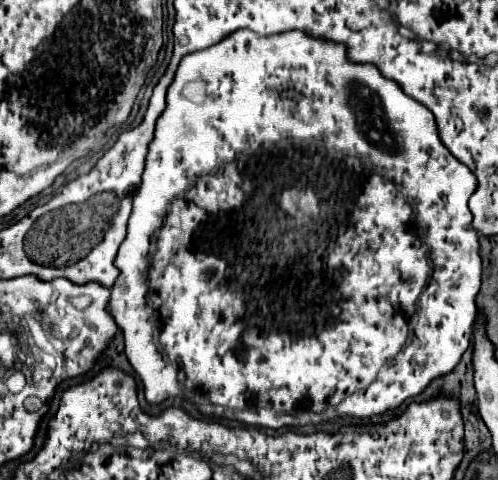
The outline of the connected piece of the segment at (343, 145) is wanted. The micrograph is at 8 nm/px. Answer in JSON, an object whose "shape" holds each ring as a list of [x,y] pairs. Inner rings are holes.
{"shape":[[[236,30],[226,40],[214,44],[214,48],[206,48],[202,52],[184,56],[174,76],[174,82],[168,88],[166,112],[158,120],[158,128],[146,158],[146,172],[142,174],[142,184],[134,194],[134,210],[128,220],[128,236],[122,242],[122,248],[118,250],[118,256],[116,256],[116,266],[120,268],[120,276],[114,284],[114,298],[110,298],[110,312],[118,328],[124,332],[124,344],[126,344],[124,352],[130,364],[134,366],[134,370],[140,374],[146,400],[150,404],[158,404],[166,398],[189,396],[196,407],[200,408],[200,412],[204,412],[206,416],[234,418],[258,428],[278,430],[284,426],[318,424],[330,418],[338,418],[342,414],[350,414],[356,418],[370,418],[386,410],[398,408],[406,398],[418,396],[434,378],[452,372],[468,348],[472,324],[476,318],[474,298],[480,290],[480,272],[482,272],[478,234],[472,228],[472,214],[468,210],[468,198],[474,194],[474,188],[476,188],[476,178],[472,176],[472,172],[464,164],[458,164],[458,160],[454,160],[448,148],[440,142],[436,124],[434,124],[434,114],[422,104],[418,104],[416,100],[410,100],[410,96],[406,96],[402,88],[398,88],[398,84],[394,84],[392,80],[386,80],[372,64],[368,66],[350,64],[346,60],[346,50],[340,44],[334,44],[328,40],[314,40],[312,36],[306,36],[304,32],[298,32],[298,30],[282,32],[274,36],[258,36],[252,30]],[[398,190],[406,196],[408,202],[410,198],[414,200],[418,222],[414,218],[410,204],[404,202],[404,196]],[[422,292],[428,292],[428,300],[432,298],[434,302],[432,300],[420,302]],[[154,310],[158,312],[156,324],[160,334],[156,332],[156,326],[152,322]],[[410,332],[414,332],[412,346],[404,346],[404,352],[400,352]],[[175,364],[180,366],[178,378],[188,390],[194,390],[194,384],[196,384],[198,388],[208,392],[214,404],[220,404],[220,406],[213,405],[209,397],[201,391],[195,390],[188,394],[177,379]]]}

